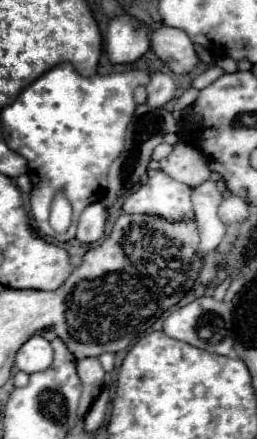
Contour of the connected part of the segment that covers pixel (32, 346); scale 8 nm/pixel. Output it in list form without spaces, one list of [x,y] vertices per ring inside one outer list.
[[[32,335],[16,353],[16,367],[24,373],[38,373],[52,363],[52,345],[42,335]]]

